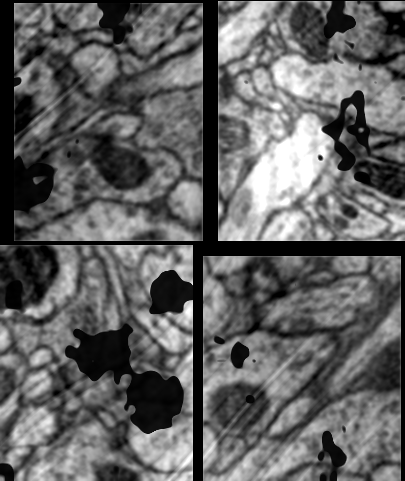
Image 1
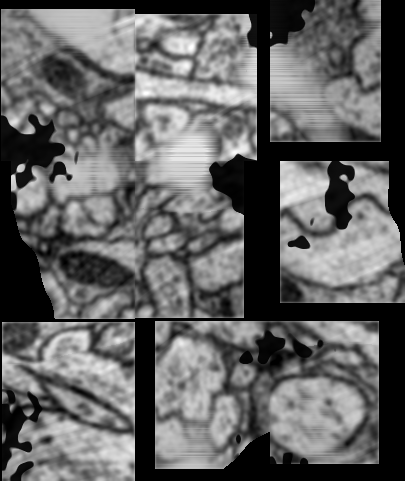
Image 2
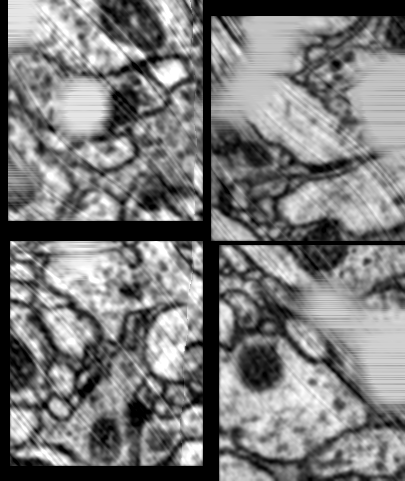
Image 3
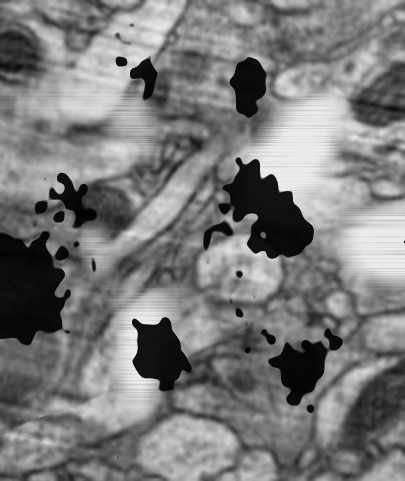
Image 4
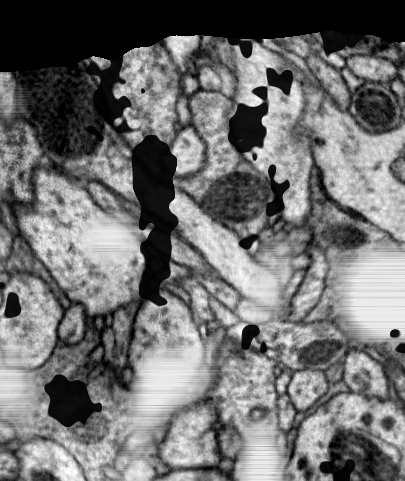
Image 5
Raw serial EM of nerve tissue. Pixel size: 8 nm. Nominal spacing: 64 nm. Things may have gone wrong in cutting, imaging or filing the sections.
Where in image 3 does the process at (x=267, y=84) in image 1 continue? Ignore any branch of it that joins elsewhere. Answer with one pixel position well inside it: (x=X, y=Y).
(x=268, y=205)

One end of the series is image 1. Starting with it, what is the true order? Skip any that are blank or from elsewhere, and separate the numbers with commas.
1, 3, 4, 5, 2

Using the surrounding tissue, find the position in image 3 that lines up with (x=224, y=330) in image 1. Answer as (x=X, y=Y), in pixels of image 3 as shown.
(x=255, y=468)

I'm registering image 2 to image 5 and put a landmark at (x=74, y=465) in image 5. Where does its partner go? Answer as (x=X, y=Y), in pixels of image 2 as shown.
(x=133, y=242)

